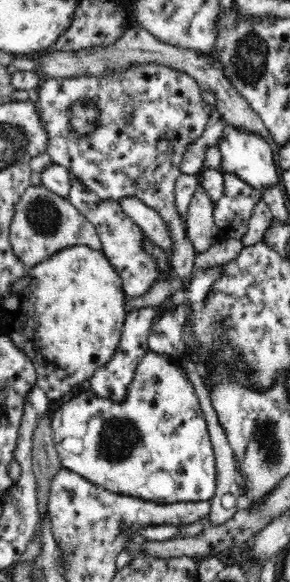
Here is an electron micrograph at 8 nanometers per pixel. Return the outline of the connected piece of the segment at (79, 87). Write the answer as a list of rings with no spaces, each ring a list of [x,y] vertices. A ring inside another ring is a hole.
[[[159,62],[129,63],[124,69],[107,71],[100,75],[77,73],[70,77],[46,79],[36,88],[36,98],[33,103],[40,123],[44,126],[44,132],[48,135],[45,151],[53,163],[71,170],[101,200],[119,202],[123,198],[136,198],[165,219],[174,239],[171,266],[176,277],[179,277],[179,291],[185,293],[189,290],[196,274],[195,248],[187,239],[185,220],[179,218],[177,214],[173,188],[174,182],[180,177],[180,164],[184,152],[190,144],[201,138],[201,134],[207,128],[209,116],[215,109],[211,107],[209,101],[205,101],[200,84],[186,72]],[[77,99],[87,103],[97,103],[97,107],[101,109],[101,114],[97,118],[99,123],[97,130],[85,138],[76,138],[69,128],[68,110]]]

